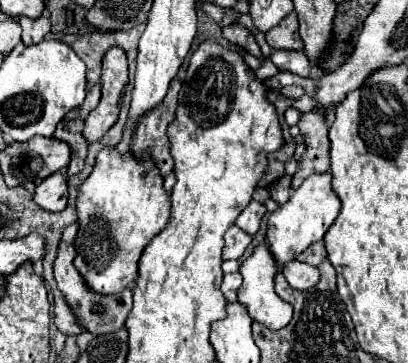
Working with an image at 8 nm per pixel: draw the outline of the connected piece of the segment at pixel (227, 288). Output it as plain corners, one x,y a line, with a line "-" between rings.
240,273
224,275
224,281
222,281
222,293
224,293
224,297
226,297
228,303
234,303
234,301
236,301
236,291
240,289
240,285
242,285

